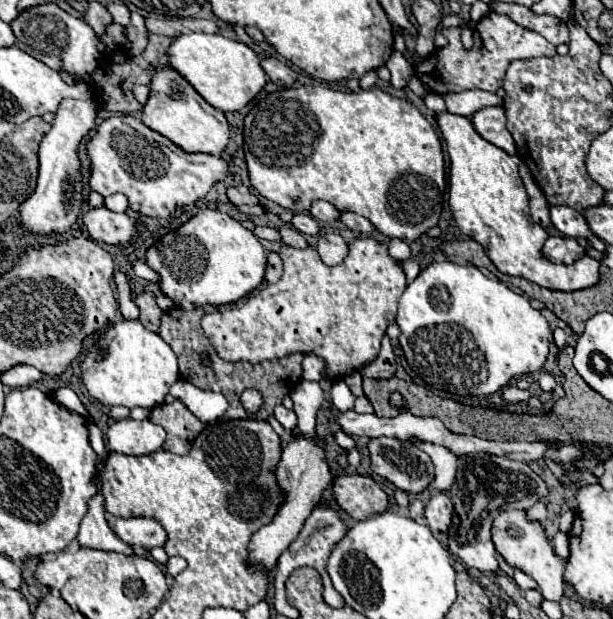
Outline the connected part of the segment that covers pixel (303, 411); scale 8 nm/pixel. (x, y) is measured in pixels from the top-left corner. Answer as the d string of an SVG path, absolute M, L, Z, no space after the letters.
M301 380L293 392L291 392L291 400L293 400L293 410L299 418L295 430L293 430L293 436L301 436L301 438L307 438L307 440L313 440L317 438L317 430L315 430L315 416L317 416L317 410L323 402L323 390L319 388L317 382L307 382L307 380Z

